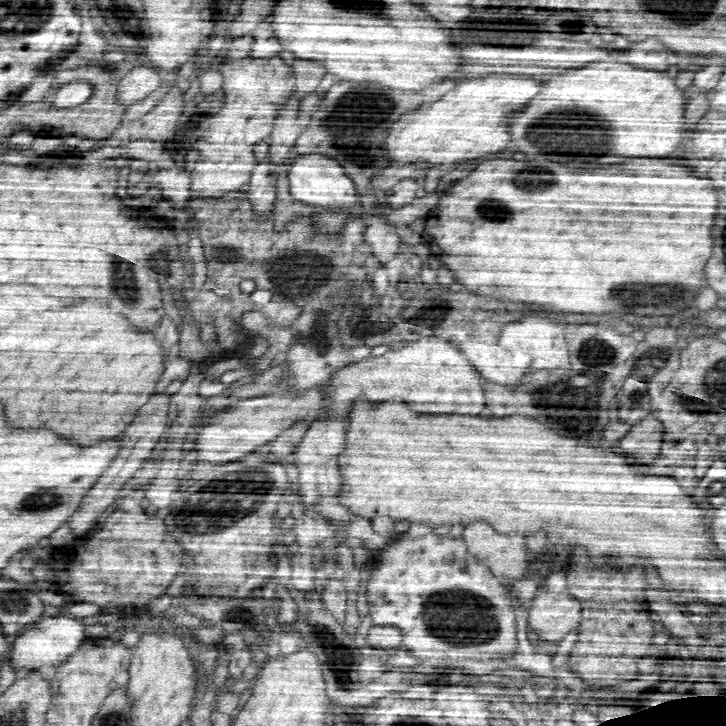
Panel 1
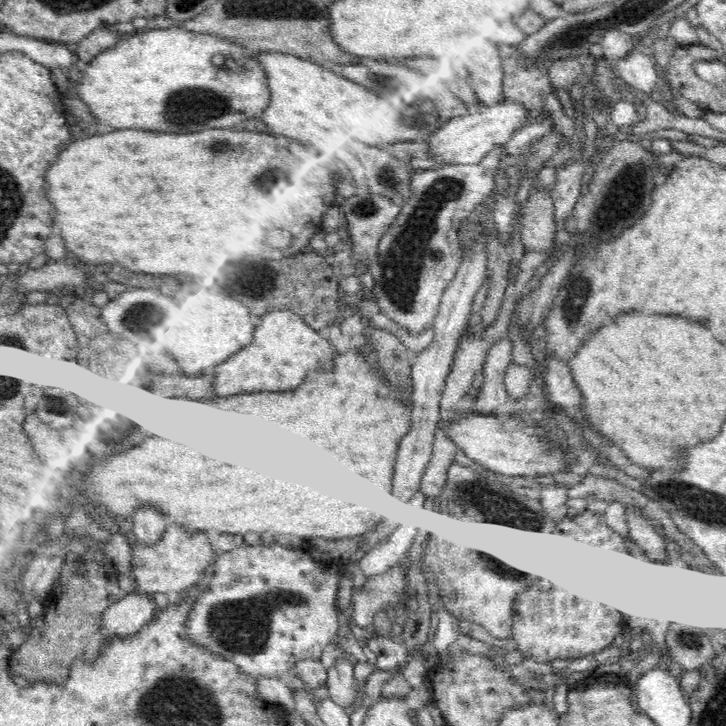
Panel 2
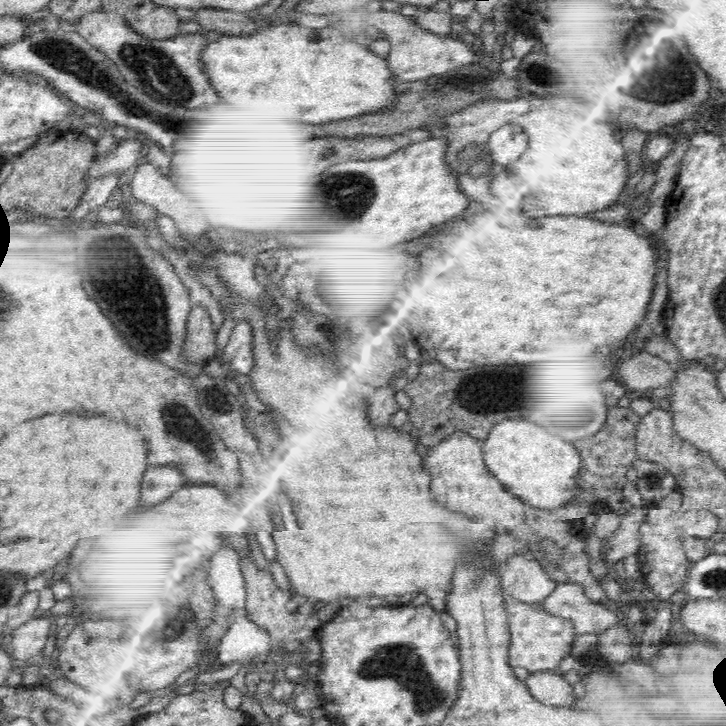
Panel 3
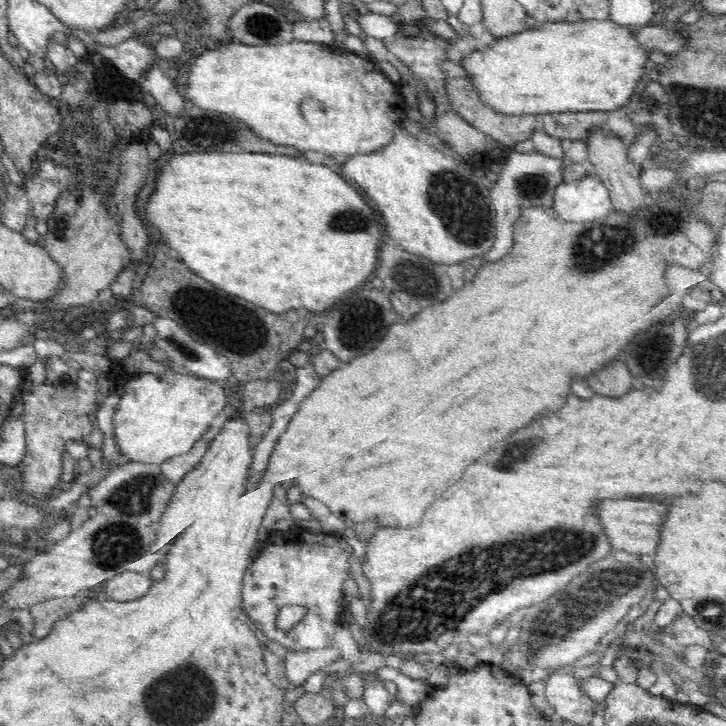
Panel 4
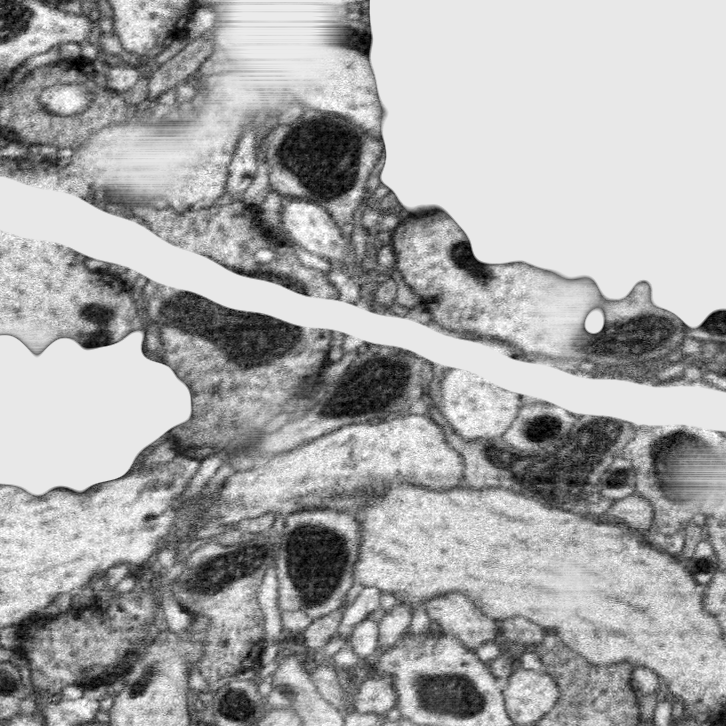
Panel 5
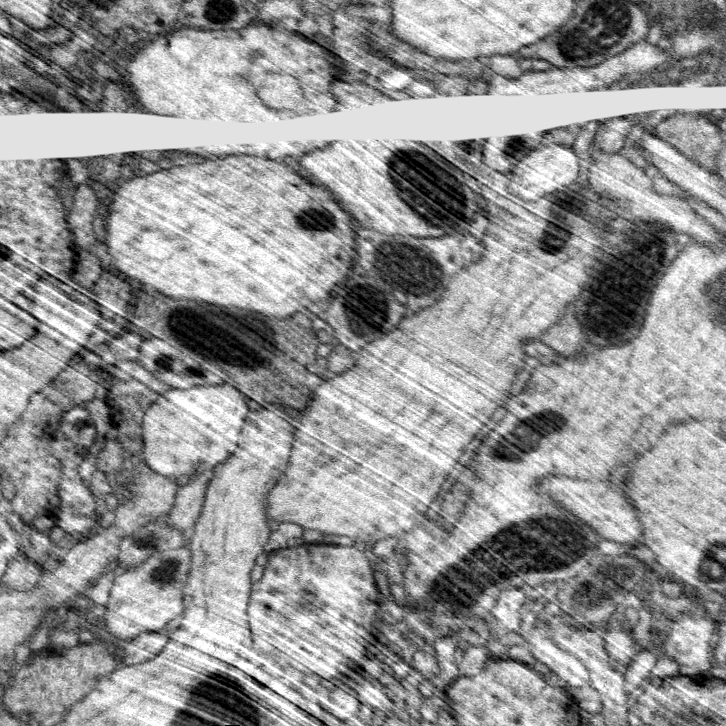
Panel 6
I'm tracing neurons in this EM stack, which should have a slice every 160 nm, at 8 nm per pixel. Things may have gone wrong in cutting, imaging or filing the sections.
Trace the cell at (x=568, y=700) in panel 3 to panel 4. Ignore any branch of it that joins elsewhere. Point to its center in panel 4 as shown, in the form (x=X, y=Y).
(x=128, y=586)

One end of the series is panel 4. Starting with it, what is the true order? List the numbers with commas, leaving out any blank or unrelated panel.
4, 6, 3, 2, 1, 5

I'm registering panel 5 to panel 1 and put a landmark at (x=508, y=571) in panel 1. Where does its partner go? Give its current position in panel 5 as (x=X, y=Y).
(x=491, y=641)

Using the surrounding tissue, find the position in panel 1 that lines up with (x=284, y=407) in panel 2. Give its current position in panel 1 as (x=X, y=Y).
(x=427, y=431)

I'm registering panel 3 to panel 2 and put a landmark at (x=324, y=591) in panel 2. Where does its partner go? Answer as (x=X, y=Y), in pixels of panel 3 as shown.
(x=352, y=660)

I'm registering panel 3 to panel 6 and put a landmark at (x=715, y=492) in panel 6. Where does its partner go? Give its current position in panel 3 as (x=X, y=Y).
(x=30, y=489)

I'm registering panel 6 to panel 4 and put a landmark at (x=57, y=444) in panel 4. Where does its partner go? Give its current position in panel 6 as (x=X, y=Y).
(x=80, y=482)

